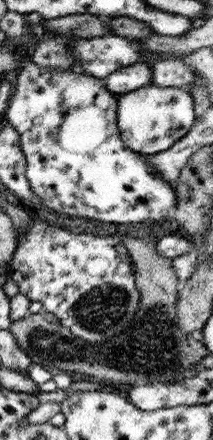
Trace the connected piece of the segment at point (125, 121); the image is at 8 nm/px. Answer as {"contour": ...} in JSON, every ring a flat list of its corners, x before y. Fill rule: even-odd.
{"contour":[[148,86,126,95,117,95,117,126,128,149,144,157,166,151,180,142,194,125,192,97,185,88]]}

